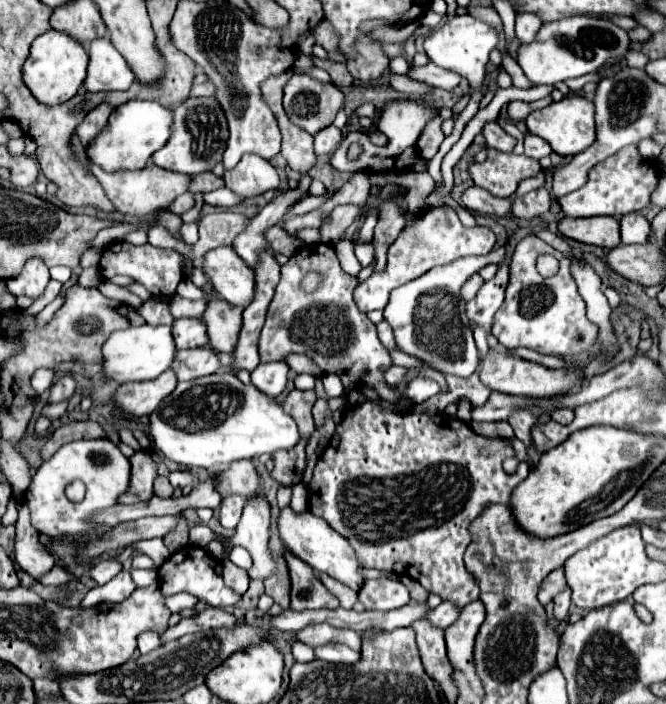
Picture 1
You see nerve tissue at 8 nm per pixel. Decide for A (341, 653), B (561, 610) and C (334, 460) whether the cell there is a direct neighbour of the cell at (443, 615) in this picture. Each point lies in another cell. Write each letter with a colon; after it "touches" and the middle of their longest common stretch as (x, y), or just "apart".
A: apart
B: apart
C: touches (452, 601)

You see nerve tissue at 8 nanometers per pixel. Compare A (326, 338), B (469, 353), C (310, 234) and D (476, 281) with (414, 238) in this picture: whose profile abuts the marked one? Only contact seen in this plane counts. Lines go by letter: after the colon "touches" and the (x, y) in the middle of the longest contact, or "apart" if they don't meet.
A: touches (355, 302)
B: touches (432, 269)
C: apart
D: apart

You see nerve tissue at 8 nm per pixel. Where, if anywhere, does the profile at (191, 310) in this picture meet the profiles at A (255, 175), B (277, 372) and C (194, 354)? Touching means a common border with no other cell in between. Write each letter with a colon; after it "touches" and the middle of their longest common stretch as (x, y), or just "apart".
A: apart
B: apart
C: apart

